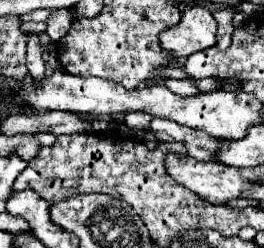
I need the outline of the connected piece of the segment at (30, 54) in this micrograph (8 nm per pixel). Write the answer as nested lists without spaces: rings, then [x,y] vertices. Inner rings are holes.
[[[31,32],[29,42],[27,42],[27,68],[31,78],[41,80],[45,78],[45,62],[41,60],[41,44],[39,44],[39,34]]]

